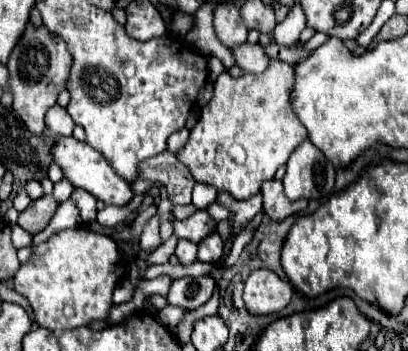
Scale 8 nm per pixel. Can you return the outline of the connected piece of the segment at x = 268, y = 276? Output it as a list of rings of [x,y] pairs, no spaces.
[[[253,270],[245,280],[243,302],[245,308],[255,316],[275,314],[283,310],[293,294],[293,286],[281,280],[271,270]]]

